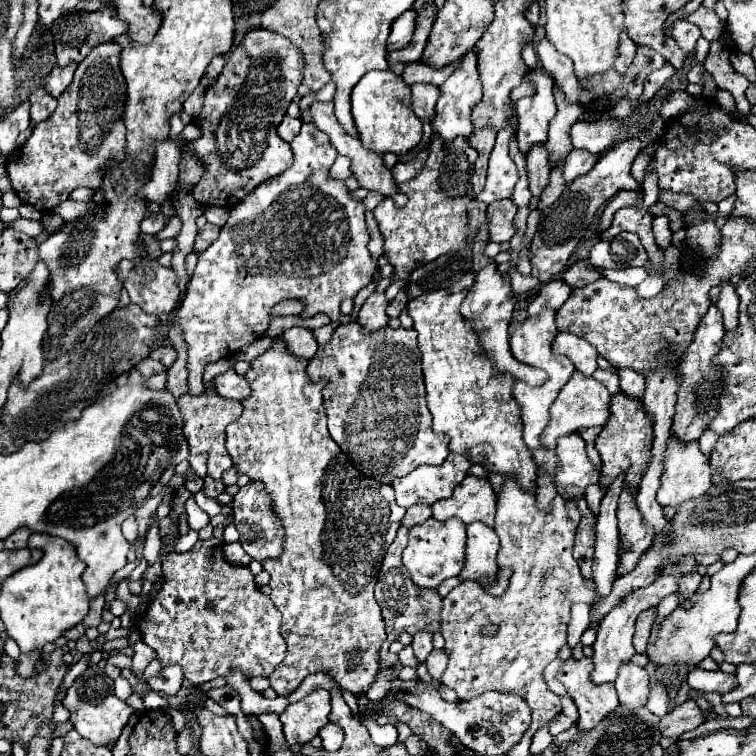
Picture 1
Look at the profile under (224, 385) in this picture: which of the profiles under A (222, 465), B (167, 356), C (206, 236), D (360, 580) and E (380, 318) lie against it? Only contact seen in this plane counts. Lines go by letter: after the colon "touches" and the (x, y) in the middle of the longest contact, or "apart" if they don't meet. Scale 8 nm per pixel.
A: touches (222, 396)
B: apart
C: apart
D: touches (249, 386)
E: apart

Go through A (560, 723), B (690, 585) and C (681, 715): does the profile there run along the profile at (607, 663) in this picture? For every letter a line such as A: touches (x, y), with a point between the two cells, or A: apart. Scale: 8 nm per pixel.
A: apart
B: touches (677, 582)
C: apart

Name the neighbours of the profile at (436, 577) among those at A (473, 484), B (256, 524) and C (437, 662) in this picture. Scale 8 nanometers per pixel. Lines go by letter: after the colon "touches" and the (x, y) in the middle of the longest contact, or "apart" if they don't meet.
A: touches (449, 519)
B: apart
C: apart

